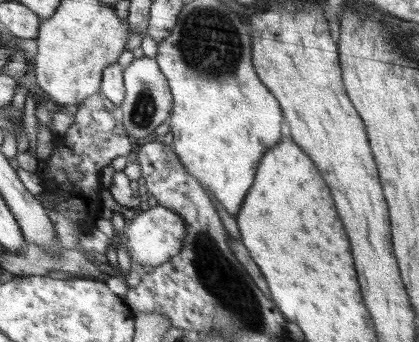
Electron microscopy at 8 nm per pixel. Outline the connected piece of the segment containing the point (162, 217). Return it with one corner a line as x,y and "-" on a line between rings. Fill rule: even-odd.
156,205
148,211
137,213
134,218
129,220
130,224
127,226
126,218
119,212
114,213
111,221
115,229
115,239
112,243
116,246
126,243
131,261
134,260
148,270
161,266
170,258
179,256
187,236
188,223
185,222
185,219
178,212
162,207
162,205

